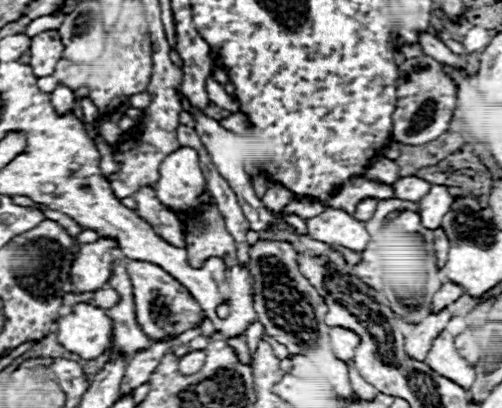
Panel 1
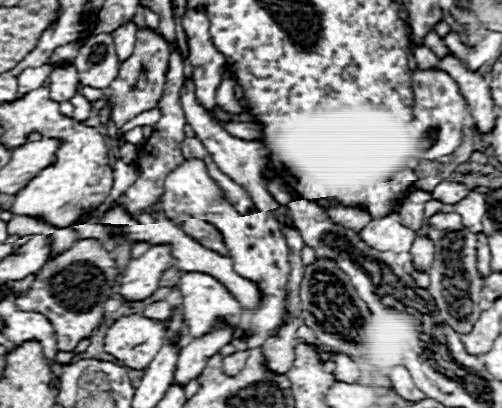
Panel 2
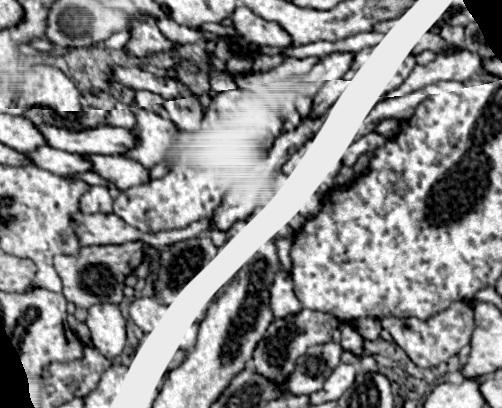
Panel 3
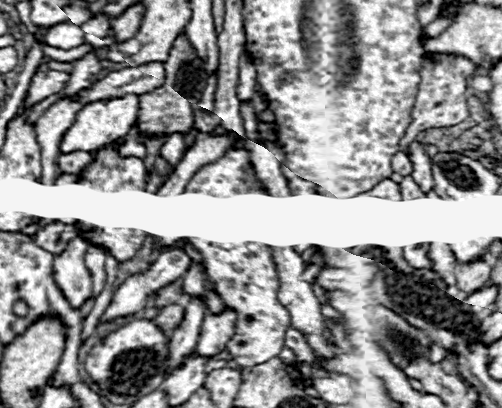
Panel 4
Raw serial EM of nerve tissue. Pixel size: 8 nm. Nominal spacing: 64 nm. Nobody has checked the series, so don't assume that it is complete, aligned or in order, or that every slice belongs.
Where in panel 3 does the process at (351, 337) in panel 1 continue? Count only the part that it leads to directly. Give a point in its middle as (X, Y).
(148, 315)

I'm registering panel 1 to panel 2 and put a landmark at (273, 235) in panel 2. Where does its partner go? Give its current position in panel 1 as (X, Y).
(223, 225)

